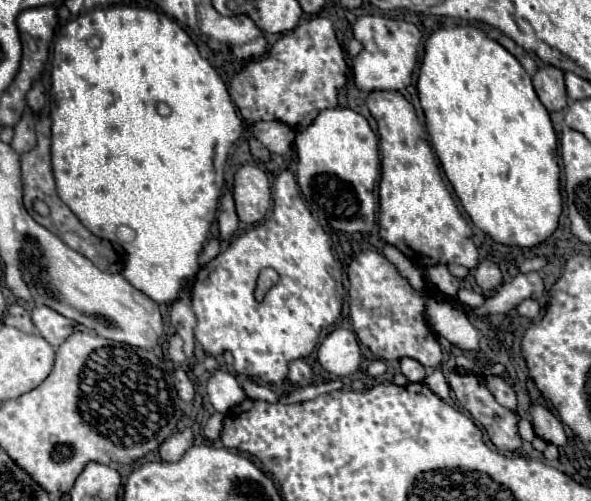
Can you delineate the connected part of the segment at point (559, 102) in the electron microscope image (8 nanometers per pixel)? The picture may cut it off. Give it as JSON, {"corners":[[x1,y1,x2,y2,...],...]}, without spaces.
{"corners":[[552,65,538,69,532,77,534,91,548,111,562,111,568,105,564,73]]}

